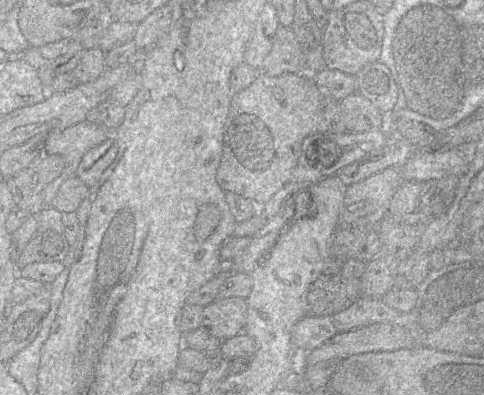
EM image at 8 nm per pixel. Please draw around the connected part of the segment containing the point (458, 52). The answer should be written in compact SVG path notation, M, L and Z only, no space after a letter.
M420 5L410 9L396 29L393 54L409 109L434 119L445 119L460 108L464 99L464 89L457 82L462 55L461 27L452 16L433 5Z

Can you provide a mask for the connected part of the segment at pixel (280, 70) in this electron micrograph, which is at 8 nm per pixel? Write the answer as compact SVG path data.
M282 24L278 26L271 51L264 60L262 72L269 76L307 73L305 50L291 27Z

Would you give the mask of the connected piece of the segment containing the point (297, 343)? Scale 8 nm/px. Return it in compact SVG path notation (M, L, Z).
M305 316L292 329L291 343L296 351L308 352L330 340L337 333L332 316Z

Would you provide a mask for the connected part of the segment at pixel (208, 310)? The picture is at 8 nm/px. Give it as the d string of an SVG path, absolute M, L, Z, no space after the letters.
M239 297L216 299L203 308L200 328L223 342L244 331L247 310L246 299Z

